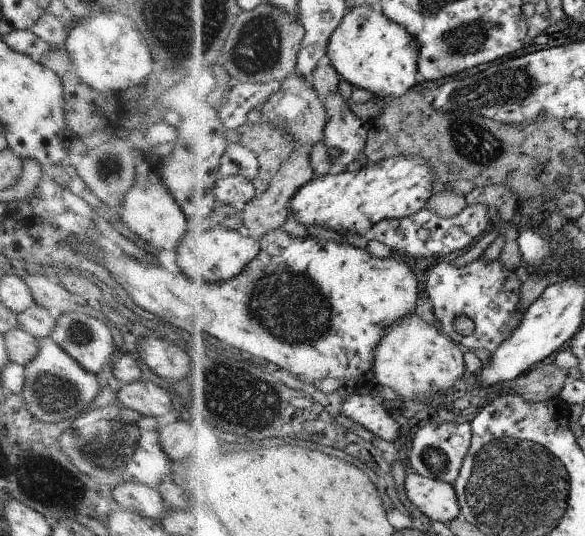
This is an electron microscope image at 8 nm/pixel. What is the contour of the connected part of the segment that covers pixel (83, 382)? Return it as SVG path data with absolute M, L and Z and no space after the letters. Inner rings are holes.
M51 337L37 338L37 346L37 356L24 366L25 384L21 388L23 402L37 420L47 423L72 421L91 408L104 407L105 404L99 404L98 400L101 387L96 374L85 370Z

